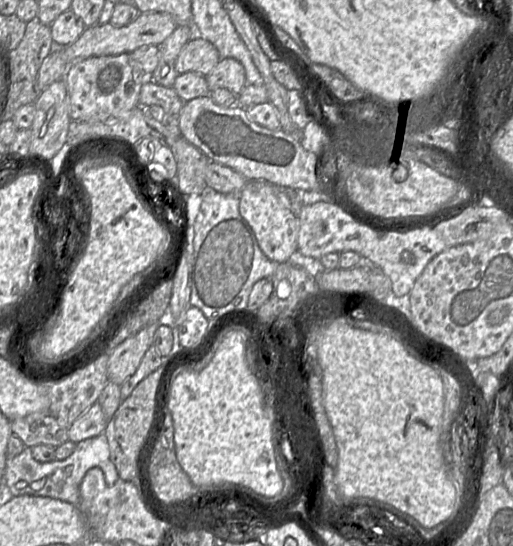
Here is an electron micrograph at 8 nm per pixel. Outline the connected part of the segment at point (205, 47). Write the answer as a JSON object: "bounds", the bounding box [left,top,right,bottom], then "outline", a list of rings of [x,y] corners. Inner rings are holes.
{"bounds":[175,35,221,75],"outline":[[[195,35],[181,49],[175,70],[178,74],[196,72],[208,75],[221,59],[217,48],[208,40]]]}

